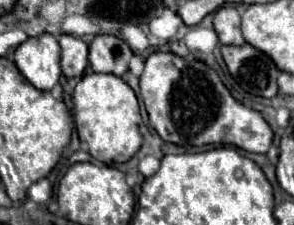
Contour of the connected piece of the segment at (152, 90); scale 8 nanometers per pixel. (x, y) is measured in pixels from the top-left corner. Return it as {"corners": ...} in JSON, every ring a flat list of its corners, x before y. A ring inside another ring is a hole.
{"corners":[[155,51,145,61,145,69,139,77,139,89,141,89,140,97,149,113,149,123,161,135,163,141,179,143,179,145,227,143,227,145,235,145,249,153,267,153,271,147,273,131,263,119,263,115,235,101,231,93,225,89,225,85,221,83,219,75,201,61,187,61,175,53]]}

